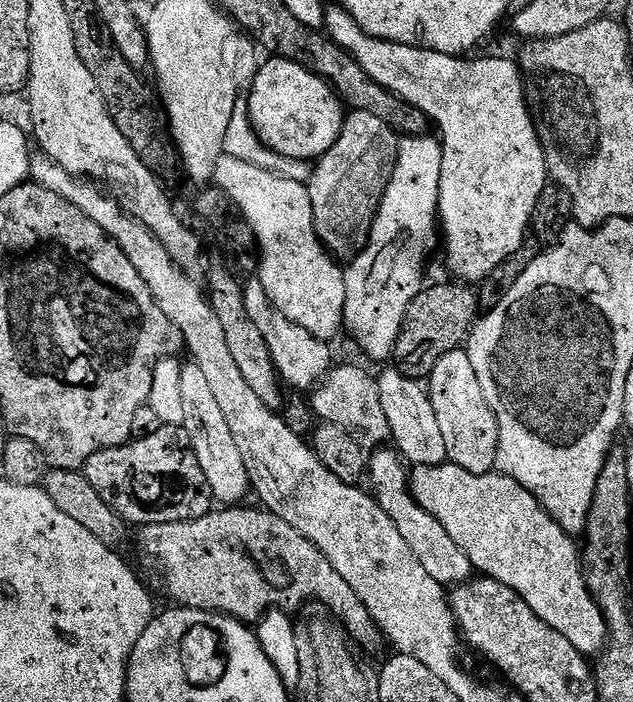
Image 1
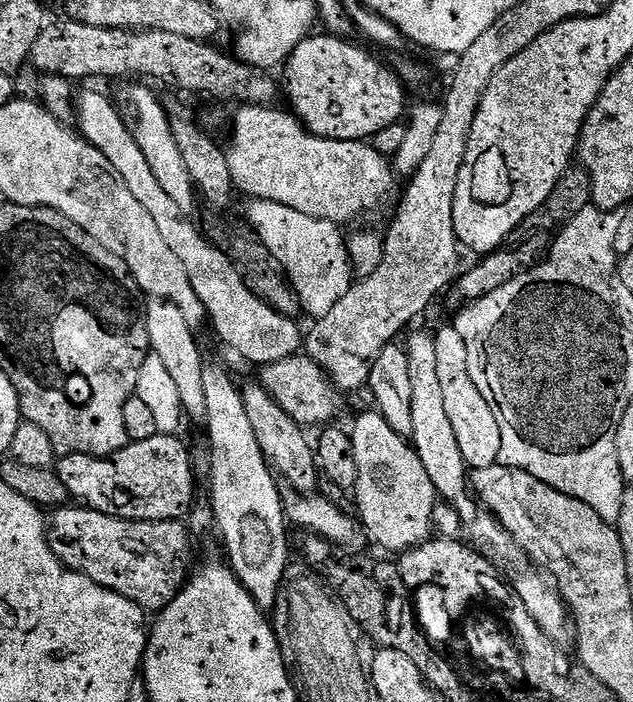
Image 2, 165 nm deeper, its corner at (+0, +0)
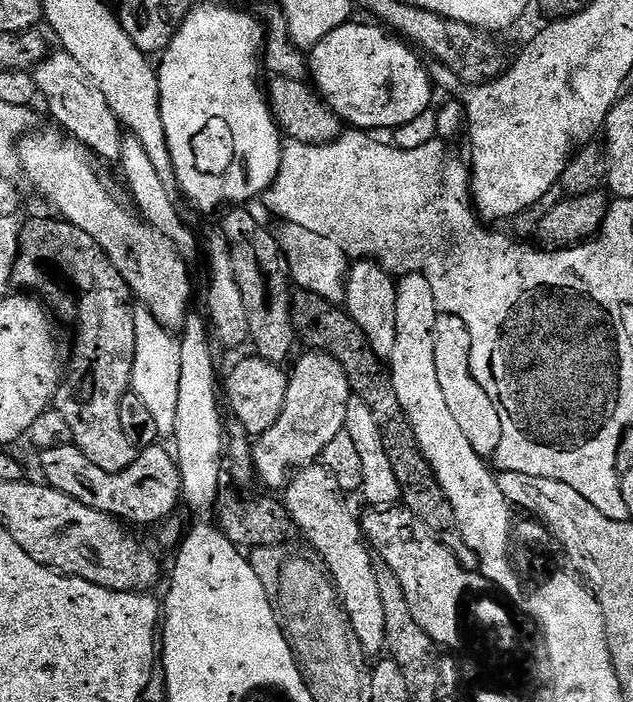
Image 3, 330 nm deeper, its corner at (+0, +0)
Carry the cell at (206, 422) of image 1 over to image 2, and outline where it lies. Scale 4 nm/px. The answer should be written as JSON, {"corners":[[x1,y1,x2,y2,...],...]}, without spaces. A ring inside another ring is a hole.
{"corners":[[149,299,146,304,148,314,148,333,152,343,151,351,162,362,166,362,166,370,170,370,170,378,174,378,174,386,178,386,178,398,181,409,194,419,203,421,207,417,206,390,202,388,202,374,206,357,200,353,200,344,196,341,197,333,186,322,185,315,172,300]]}

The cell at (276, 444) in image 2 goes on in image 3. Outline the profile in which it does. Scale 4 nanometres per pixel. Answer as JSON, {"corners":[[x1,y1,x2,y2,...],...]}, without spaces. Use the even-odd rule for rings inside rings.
{"corners":[[313,462,293,472,282,495,283,507,296,523,299,535,312,543,311,551,328,569,365,656,379,657,388,642,386,614,382,611,382,597,378,594,373,553,362,535,361,521,348,505,349,497,338,486,334,474,330,474,330,470,326,470,320,462]]}

